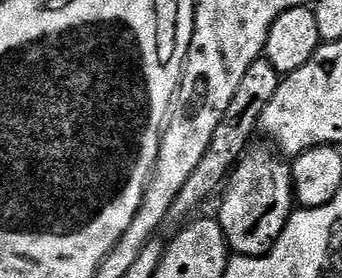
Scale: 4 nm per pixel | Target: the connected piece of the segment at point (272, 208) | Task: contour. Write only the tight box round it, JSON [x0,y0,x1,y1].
[218,145,294,257]

